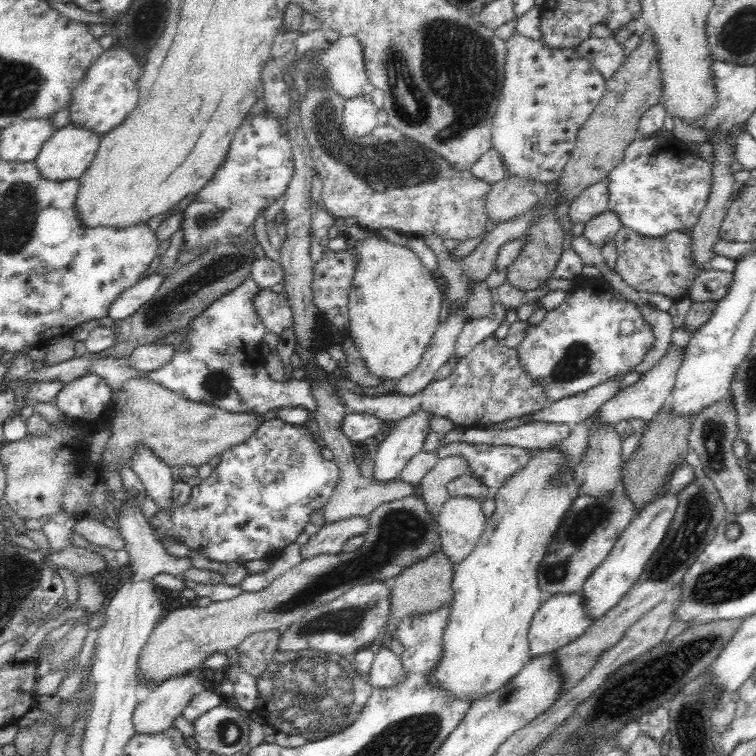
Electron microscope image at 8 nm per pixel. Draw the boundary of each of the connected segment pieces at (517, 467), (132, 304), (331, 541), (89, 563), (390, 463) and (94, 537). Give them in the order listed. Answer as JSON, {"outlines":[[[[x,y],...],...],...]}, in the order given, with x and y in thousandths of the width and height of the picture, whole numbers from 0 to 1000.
{"outlines":[[[[599,586],[577,597],[579,608],[595,603],[611,603],[618,608],[622,628],[638,631],[638,639],[653,652],[661,643],[696,619],[706,595],[668,589],[631,589]]],[[[206,357],[202,362],[185,369],[177,378],[163,384],[143,406],[142,418],[153,425],[175,418],[206,389],[208,381],[212,381],[218,368],[210,364]]],[[[470,683],[450,687],[422,698],[421,704],[398,722],[399,741],[423,733],[448,733],[454,721],[468,709],[483,709],[489,698],[489,684]]],[[[97,721],[66,734],[66,742],[71,750],[85,750],[95,759],[106,758],[106,761],[132,757],[143,749],[132,733]]],[[[548,545],[524,557],[519,571],[501,582],[495,604],[495,631],[499,638],[519,638],[530,632],[541,608],[558,597],[570,571],[567,545]]],[[[120,683],[104,687],[98,693],[95,702],[131,724],[156,729],[165,726],[167,722],[157,701],[142,697],[136,690],[123,687]]]]}

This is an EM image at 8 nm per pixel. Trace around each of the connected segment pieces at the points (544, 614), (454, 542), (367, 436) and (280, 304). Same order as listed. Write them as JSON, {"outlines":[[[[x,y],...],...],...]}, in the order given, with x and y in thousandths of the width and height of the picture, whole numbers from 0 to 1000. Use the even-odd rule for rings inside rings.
{"outlines":[[[[770,782],[721,788],[704,816],[698,835],[701,868],[717,868],[718,865],[735,862],[739,857],[770,841],[778,833],[778,828],[783,828],[784,823],[783,813],[775,808]]],[[[593,657],[578,683],[583,698],[583,728],[601,750],[624,733],[644,685],[627,657]]],[[[474,545],[459,546],[451,560],[454,577],[472,590],[479,590],[503,577],[505,566],[507,557],[503,553]]],[[[344,382],[336,392],[339,417],[351,431],[351,437],[366,442],[370,447],[378,434],[388,437],[388,413],[376,386],[365,388]]]]}

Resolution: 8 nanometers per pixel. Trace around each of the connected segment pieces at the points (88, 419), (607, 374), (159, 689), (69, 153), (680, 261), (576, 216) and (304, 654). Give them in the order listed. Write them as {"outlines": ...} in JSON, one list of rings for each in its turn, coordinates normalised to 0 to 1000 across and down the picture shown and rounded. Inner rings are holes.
{"outlines":[[[[114,493],[85,508],[71,534],[93,554],[118,561],[139,550],[146,540],[147,513],[135,499]]],[[[795,365],[786,368],[782,380],[753,385],[749,397],[725,411],[714,427],[698,430],[693,450],[681,460],[690,487],[706,505],[717,511],[728,533],[775,519],[779,513],[819,500],[820,496],[827,497],[831,492],[839,491],[841,483],[849,479],[849,474],[862,460],[862,431],[851,422],[847,407],[811,381],[799,384],[799,378],[802,370]],[[825,423],[833,423],[840,431],[836,442],[825,443],[820,438],[820,430]]],[[[263,888],[230,894],[216,905],[204,907],[188,927],[181,927],[175,946],[179,970],[209,971],[222,963],[254,926],[270,913],[270,899]]],[[[95,163],[85,167],[85,169],[74,171],[69,180],[58,188],[53,201],[44,212],[48,216],[48,222],[53,226],[53,233],[58,238],[74,238],[77,241],[106,235],[122,217],[134,181],[128,175],[122,175]]],[[[823,300],[816,308],[815,312],[812,313],[812,323],[815,324],[816,328],[816,345],[813,349],[813,358],[820,362],[823,366],[823,370],[833,378],[833,381],[839,381],[839,384],[843,385],[853,385],[857,388],[873,388],[877,389],[878,392],[882,392],[884,394],[897,397],[905,392],[907,392],[907,388],[911,385],[911,381],[915,378],[915,373],[918,373],[918,369],[934,354],[938,352],[935,351],[934,353],[927,353],[922,354],[922,352],[917,352],[917,344],[914,343],[914,336],[915,336],[915,329],[914,329],[914,304],[892,304],[892,307],[884,307],[880,312],[870,312],[870,315],[854,315],[853,312],[847,312],[844,307],[839,307],[837,304],[833,304],[832,302]]],[[[802,239],[778,245],[761,261],[751,278],[751,288],[757,296],[778,294],[787,286],[804,279],[806,254]]],[[[402,858],[377,864],[366,860],[354,884],[340,897],[340,913],[341,926],[337,940],[349,948],[356,960],[378,971],[397,971],[410,980],[435,975],[439,970],[450,968],[466,958],[481,937],[493,910],[487,905],[487,897],[471,888],[463,872],[448,865]]]]}

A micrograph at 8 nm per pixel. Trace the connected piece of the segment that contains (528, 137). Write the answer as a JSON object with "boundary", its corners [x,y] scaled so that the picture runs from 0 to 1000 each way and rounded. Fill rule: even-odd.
{"boundary":[[[684,42],[668,62],[668,103],[652,156],[651,197],[664,208],[669,230],[729,243],[751,217],[767,168],[791,140],[802,106],[761,62],[731,65]]]}

